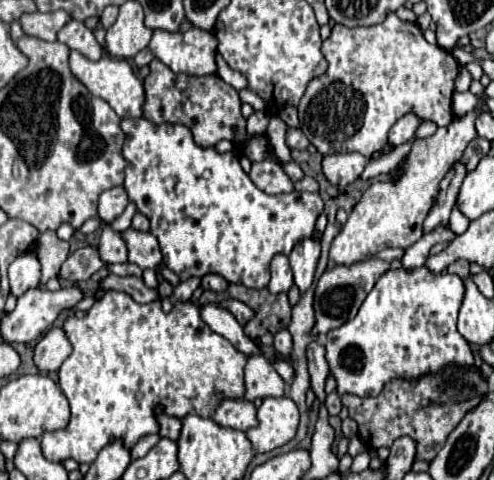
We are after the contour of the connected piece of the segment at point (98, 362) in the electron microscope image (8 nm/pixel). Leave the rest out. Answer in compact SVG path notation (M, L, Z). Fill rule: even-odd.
M104 291L86 317L68 317L64 331L74 351L58 371L58 385L70 401L72 419L64 429L42 435L42 453L50 461L60 463L72 457L78 463L92 463L98 451L112 443L112 439L124 439L124 445L132 449L138 439L158 431L154 405L166 407L164 411L178 419L190 413L212 417L212 411L222 399L244 395L244 365L248 357L236 351L228 339L214 333L200 319L200 309L190 301L178 301L170 313L164 313L160 303L140 305L128 293Z

